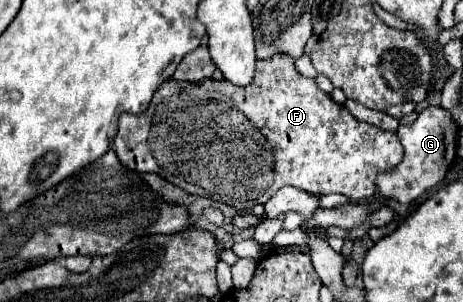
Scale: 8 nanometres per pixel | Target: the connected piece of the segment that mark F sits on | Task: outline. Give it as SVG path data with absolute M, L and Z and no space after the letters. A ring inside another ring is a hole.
M279 53L275 57L257 61L257 71L255 71L255 81L247 87L237 87L231 85L229 81L221 79L221 81L213 81L213 79L203 79L201 83L187 83L187 81L175 81L169 79L165 81L159 91L155 93L155 97L149 103L149 109L141 115L131 115L131 113L123 113L119 117L119 131L117 137L113 141L115 145L115 153L117 157L123 161L123 165L127 165L129 169L135 169L137 173L157 173L161 177L165 177L167 181L171 181L173 185L185 189L191 195L199 195L199 197L209 197L213 201L221 201L225 205L231 205L237 211L251 211L257 203L267 203L281 187L285 185L293 185L299 187L307 193L313 195L323 195L323 193L341 193L345 197L349 197L351 201L359 201L359 199L367 199L371 195L375 195L375 179L379 173L383 173L385 169L393 169L401 159L403 159L403 145L397 137L397 133L391 131L383 131L375 125L367 125L357 121L347 109L345 105L339 105L331 99L329 93L321 91L315 83L315 79L307 79L303 75L297 73L293 59L287 57L285 53Z

